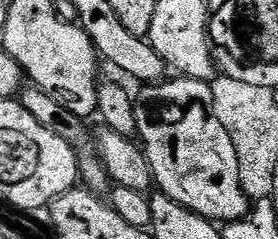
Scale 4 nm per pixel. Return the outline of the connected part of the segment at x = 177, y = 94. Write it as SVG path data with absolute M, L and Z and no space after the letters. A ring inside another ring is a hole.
M180 75L172 79L146 84L133 102L136 136L149 160L156 188L214 223L239 221L249 213L251 201L240 187L235 144L213 114L211 84Z

